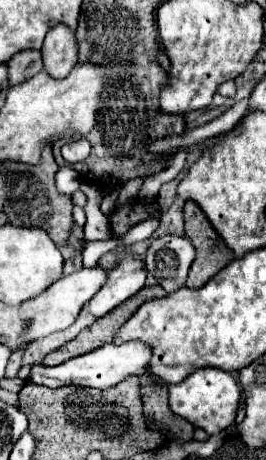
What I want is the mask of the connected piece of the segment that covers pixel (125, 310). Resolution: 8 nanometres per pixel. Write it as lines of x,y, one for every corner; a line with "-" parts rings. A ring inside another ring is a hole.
152,285
152,287
144,287
142,291
138,291
138,295
130,297
128,301
120,303
114,311
110,311
108,315
100,317
94,321
94,325
90,325
88,329
84,329
82,333
78,333
78,337
74,337
72,341
68,341
66,345
62,345
60,349
52,351
50,355
46,355
46,359
42,361
44,365
58,365
64,363
68,359
74,359
78,355
84,355
104,343
110,343
112,337
116,335
118,327
122,327
122,323
126,323
136,309
148,301
148,299
156,299
156,297
164,297
166,291
160,285

